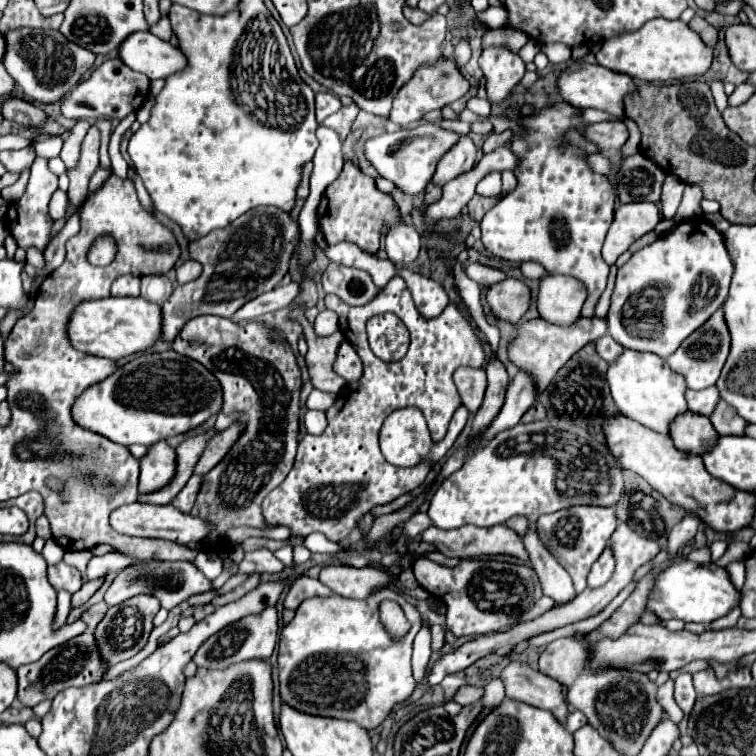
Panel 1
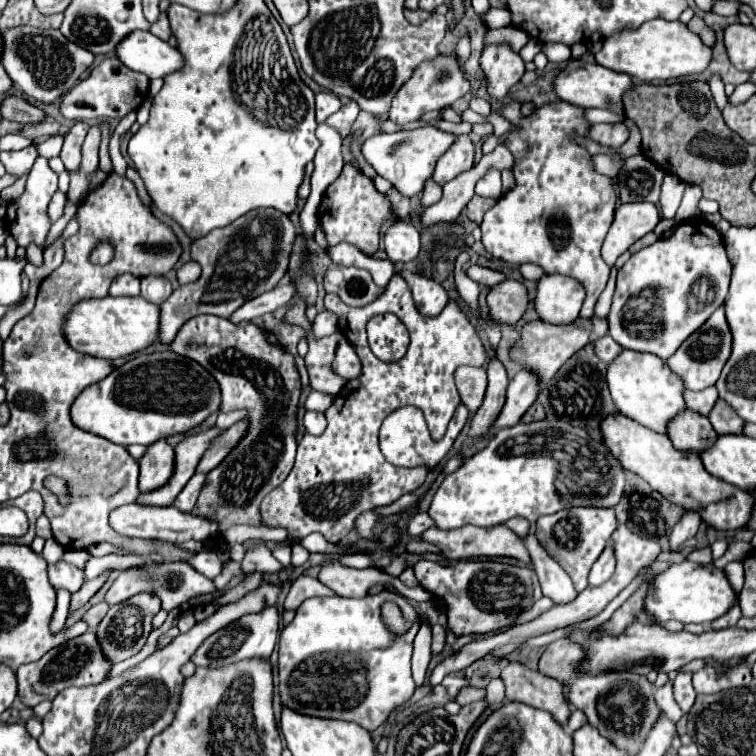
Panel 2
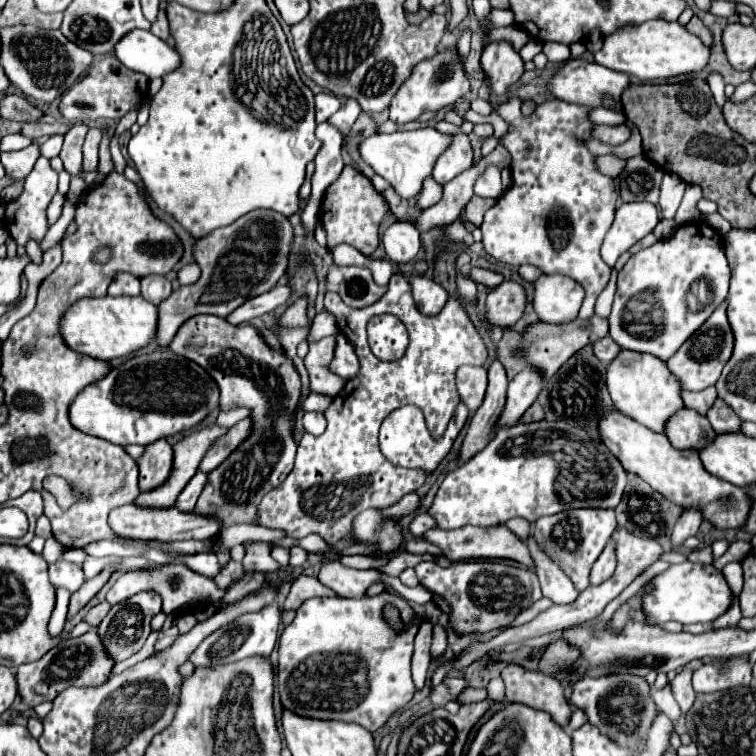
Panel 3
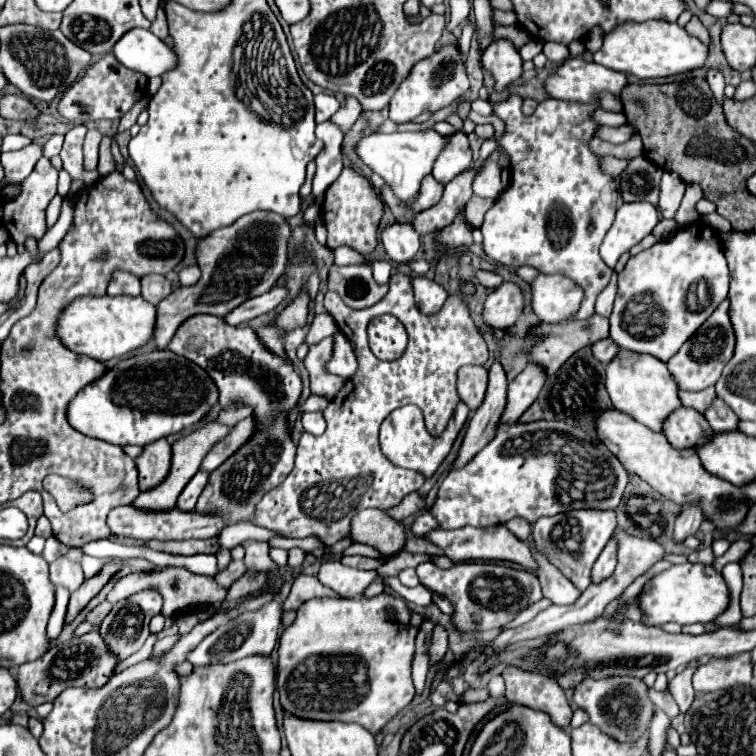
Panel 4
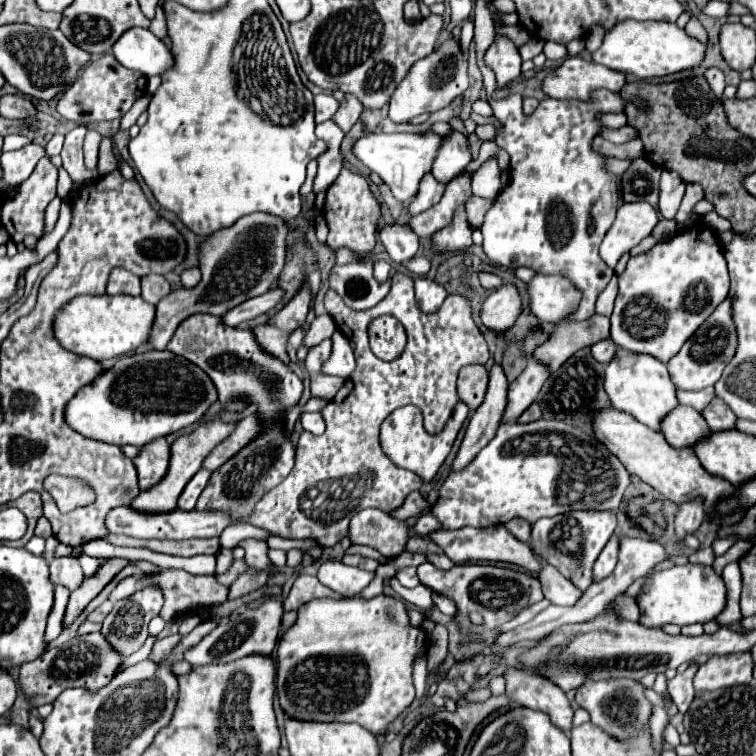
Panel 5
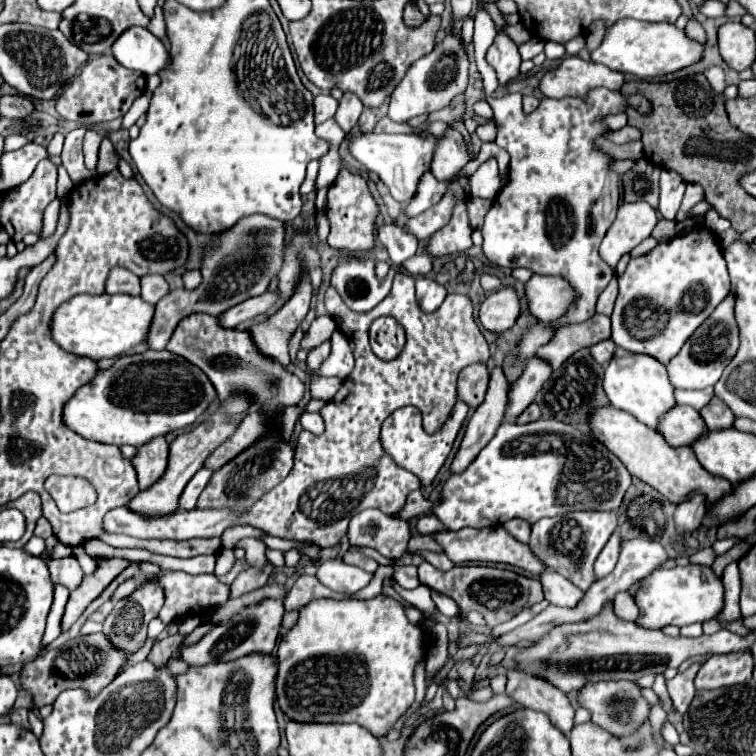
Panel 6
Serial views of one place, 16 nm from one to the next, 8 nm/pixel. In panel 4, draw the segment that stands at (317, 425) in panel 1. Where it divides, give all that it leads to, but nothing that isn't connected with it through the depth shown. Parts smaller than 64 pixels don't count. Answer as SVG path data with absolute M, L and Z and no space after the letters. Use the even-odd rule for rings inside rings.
M304 412L302 414L302 426L310 434L322 434L326 428L322 412Z

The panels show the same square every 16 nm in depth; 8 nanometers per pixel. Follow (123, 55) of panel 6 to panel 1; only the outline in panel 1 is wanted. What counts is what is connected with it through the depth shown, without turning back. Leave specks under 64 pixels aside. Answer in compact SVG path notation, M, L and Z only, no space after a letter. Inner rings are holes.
M142 30L132 32L118 46L118 56L128 68L146 74L150 80L180 72L186 64L184 54L176 46L170 46L152 32Z

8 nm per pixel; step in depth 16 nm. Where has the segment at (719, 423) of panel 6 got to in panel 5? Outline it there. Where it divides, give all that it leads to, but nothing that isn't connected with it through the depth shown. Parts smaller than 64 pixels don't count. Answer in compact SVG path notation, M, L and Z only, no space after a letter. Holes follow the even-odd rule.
M720 398L712 400L712 402L702 410L702 416L704 416L708 428L714 430L714 432L716 432L716 430L734 428L734 424L736 424L734 412L732 412Z

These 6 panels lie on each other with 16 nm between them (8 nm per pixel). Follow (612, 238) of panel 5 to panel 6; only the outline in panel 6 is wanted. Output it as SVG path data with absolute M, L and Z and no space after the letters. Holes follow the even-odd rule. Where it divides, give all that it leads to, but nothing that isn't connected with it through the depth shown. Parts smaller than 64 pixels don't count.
M632 202L622 204L618 208L618 216L608 228L602 246L600 256L610 266L616 268L618 260L628 254L634 246L638 246L644 238L650 236L652 228L656 226L658 216L656 210L650 204L644 202Z

